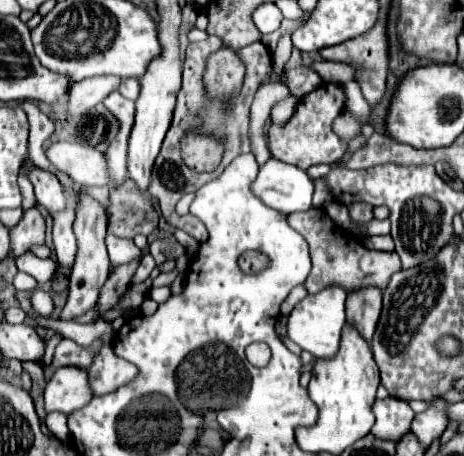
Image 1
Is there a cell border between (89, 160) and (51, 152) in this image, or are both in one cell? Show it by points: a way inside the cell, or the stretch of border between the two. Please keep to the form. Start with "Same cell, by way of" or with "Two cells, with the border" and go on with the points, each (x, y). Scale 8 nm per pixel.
Same cell, by way of (70, 155)

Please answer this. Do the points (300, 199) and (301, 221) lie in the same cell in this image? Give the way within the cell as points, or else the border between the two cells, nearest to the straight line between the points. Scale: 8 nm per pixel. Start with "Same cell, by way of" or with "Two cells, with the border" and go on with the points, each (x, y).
Two cells, with the border (287, 216), (295, 212), (309, 210), (309, 208), (312, 208), (314, 205)

